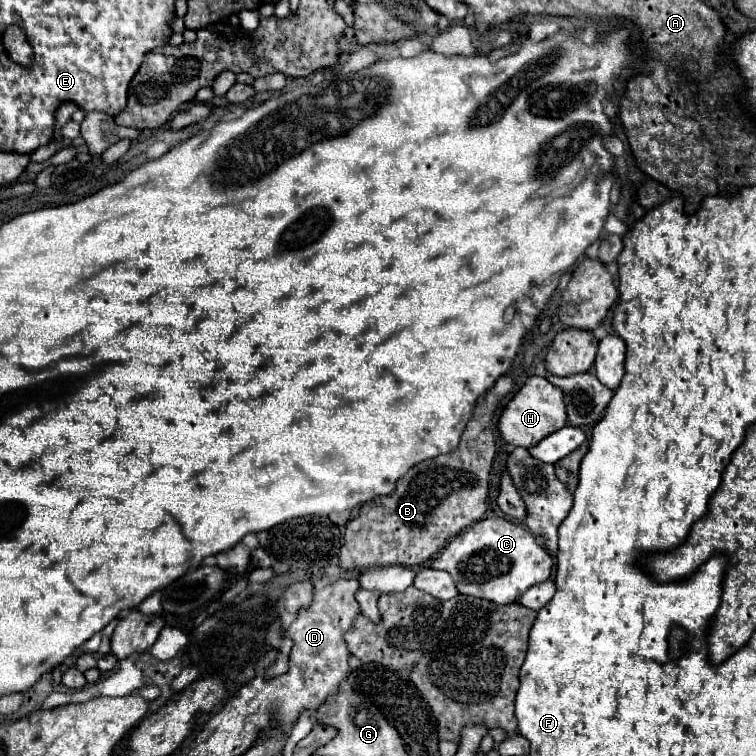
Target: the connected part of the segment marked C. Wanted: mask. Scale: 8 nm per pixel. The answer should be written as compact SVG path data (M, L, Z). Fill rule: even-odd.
M500 516L484 518L454 536L430 564L434 570L448 572L460 594L494 604L516 602L530 586L546 582L552 574L552 566L554 560L548 550L544 550L526 528Z

